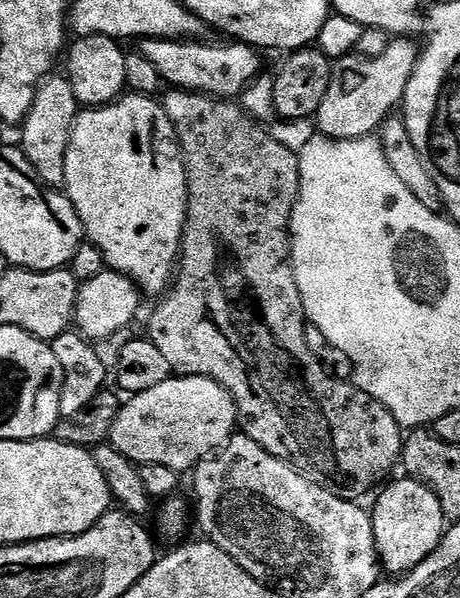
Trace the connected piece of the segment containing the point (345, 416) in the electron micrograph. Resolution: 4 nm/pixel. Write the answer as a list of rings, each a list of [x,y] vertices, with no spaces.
[[[176,87],[170,88],[168,92],[169,94],[163,97],[163,104],[165,113],[173,124],[173,130],[177,133],[181,155],[185,158],[185,170],[189,176],[189,210],[181,240],[179,272],[168,292],[156,302],[157,310],[149,317],[148,340],[153,341],[155,347],[159,347],[159,352],[165,356],[174,374],[183,377],[210,377],[222,385],[237,404],[237,419],[244,436],[255,439],[255,443],[259,443],[263,451],[275,455],[281,461],[288,461],[294,469],[307,477],[312,477],[317,485],[324,485],[326,489],[340,491],[345,495],[365,493],[372,485],[380,486],[390,476],[388,473],[392,471],[393,464],[396,466],[401,460],[403,444],[401,424],[397,422],[395,415],[391,415],[391,411],[387,411],[387,407],[383,407],[383,403],[379,403],[379,399],[371,399],[371,395],[364,393],[358,385],[353,384],[352,380],[340,381],[339,378],[332,377],[321,366],[324,365],[322,358],[316,357],[307,347],[305,338],[307,318],[303,299],[299,295],[299,287],[295,283],[293,274],[289,236],[289,221],[293,218],[293,208],[301,190],[301,163],[298,154],[283,147],[283,143],[272,137],[265,126],[257,124],[236,100],[211,97]]]

